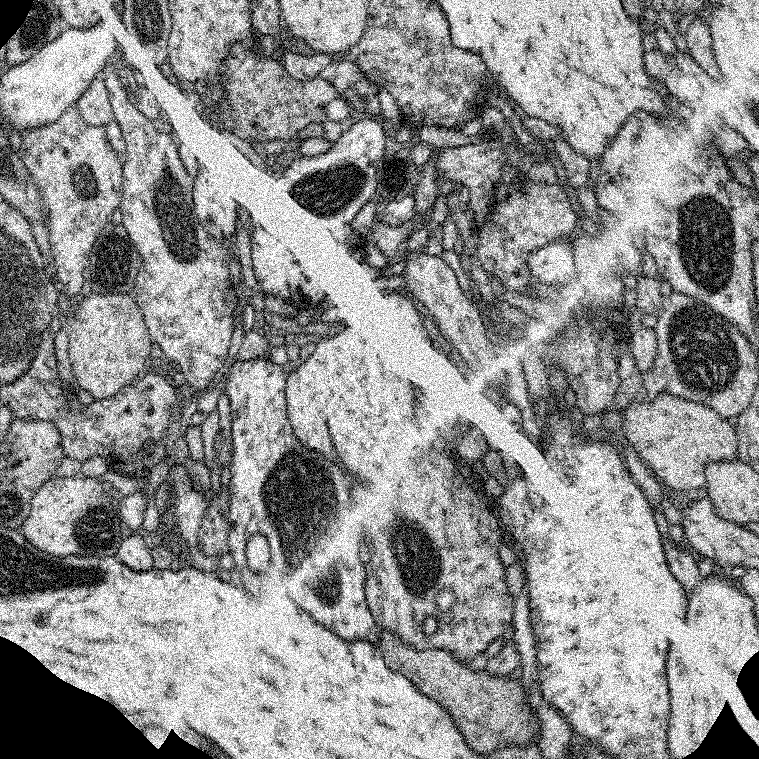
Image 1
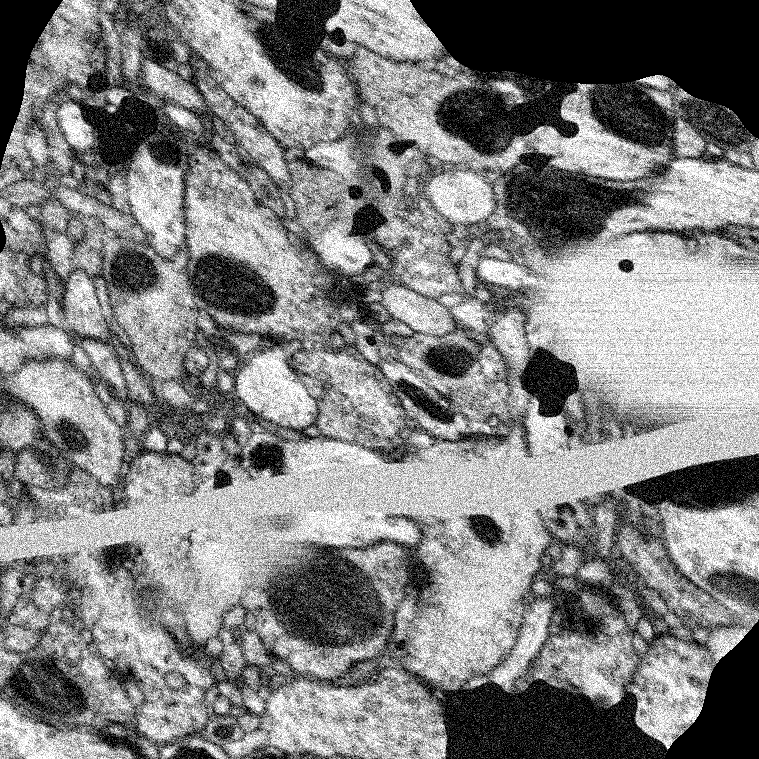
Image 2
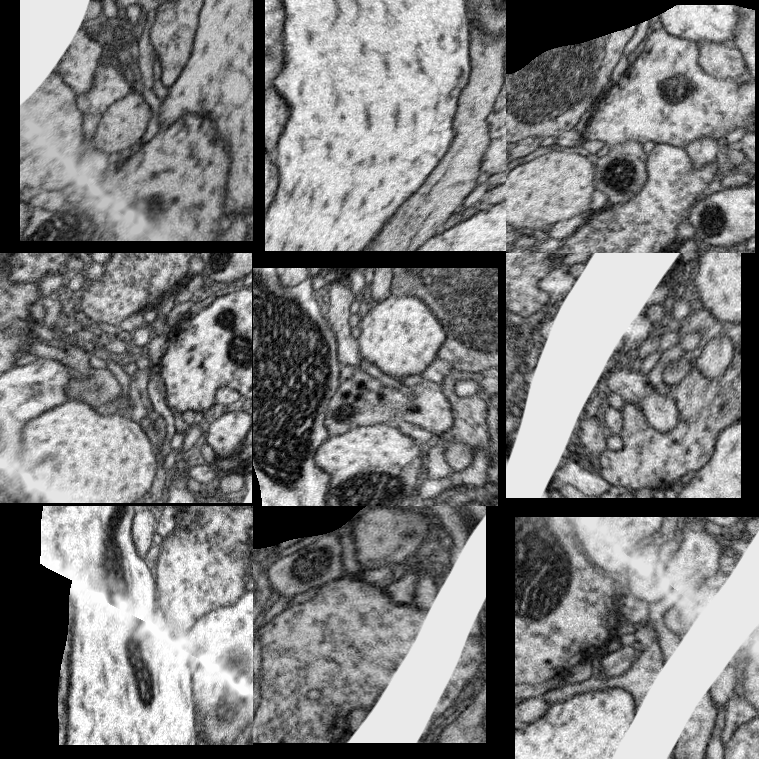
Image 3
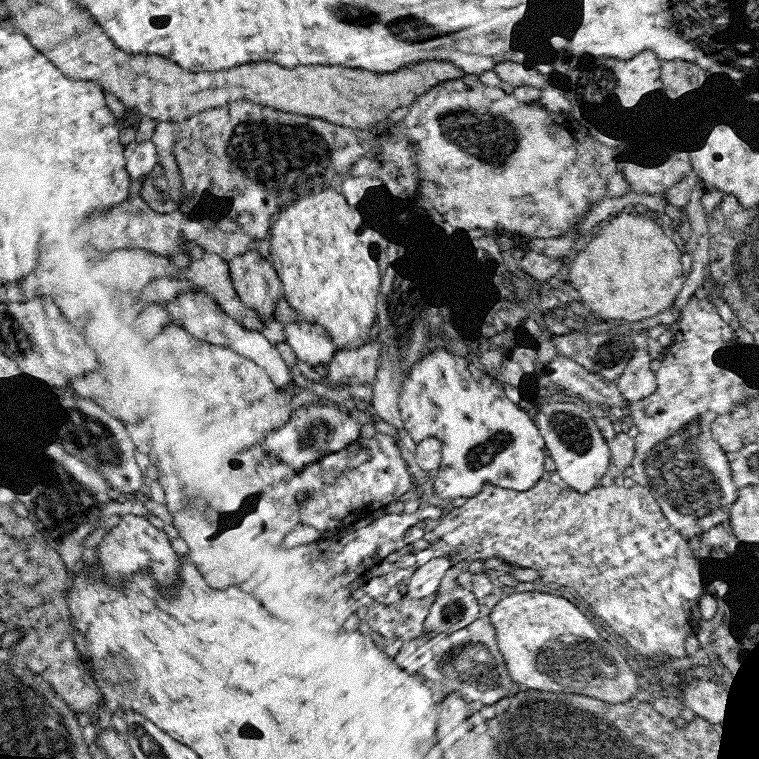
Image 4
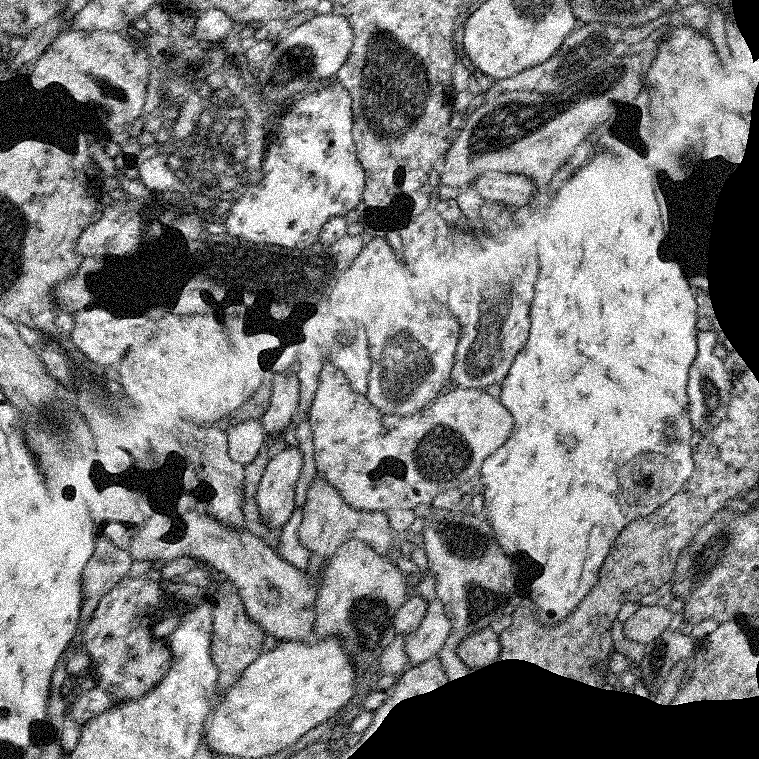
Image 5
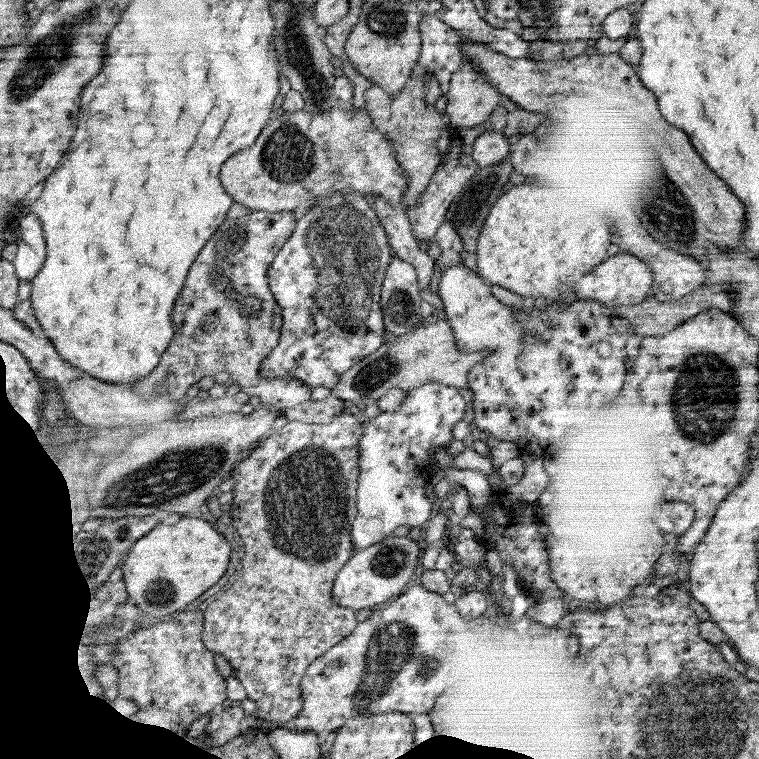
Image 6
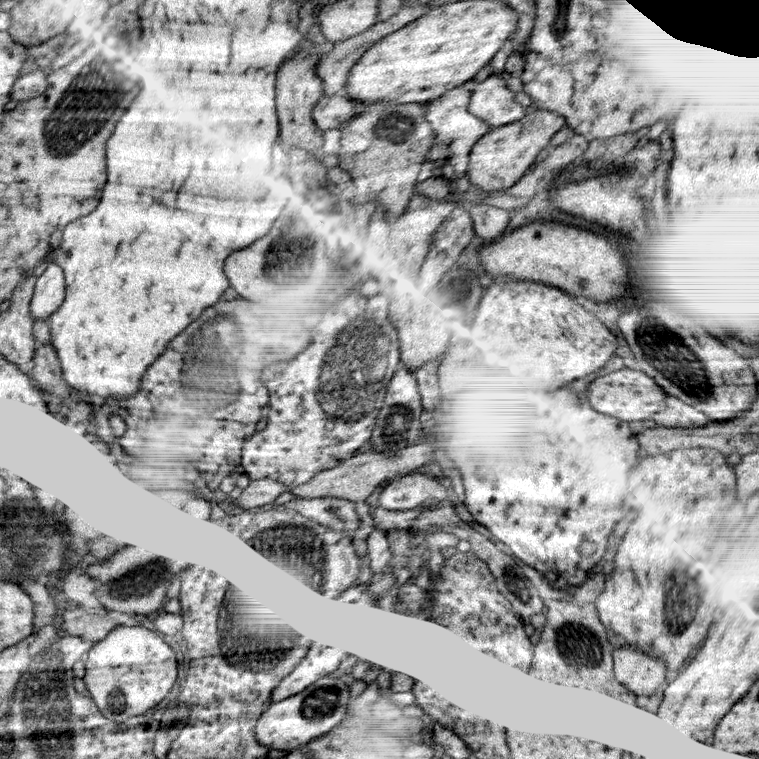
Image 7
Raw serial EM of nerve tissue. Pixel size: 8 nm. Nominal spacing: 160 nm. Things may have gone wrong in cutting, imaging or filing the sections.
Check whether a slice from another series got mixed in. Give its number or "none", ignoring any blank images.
2

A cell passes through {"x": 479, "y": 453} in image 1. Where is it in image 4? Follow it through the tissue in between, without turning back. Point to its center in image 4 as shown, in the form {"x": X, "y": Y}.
{"x": 197, "y": 314}

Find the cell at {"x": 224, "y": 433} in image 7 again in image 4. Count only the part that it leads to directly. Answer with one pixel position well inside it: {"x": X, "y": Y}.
{"x": 320, "y": 580}

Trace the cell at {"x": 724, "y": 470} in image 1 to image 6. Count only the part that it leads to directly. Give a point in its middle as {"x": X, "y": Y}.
{"x": 385, "y": 45}

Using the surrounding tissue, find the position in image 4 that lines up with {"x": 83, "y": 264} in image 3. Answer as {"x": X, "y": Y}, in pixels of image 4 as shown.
{"x": 553, "y": 269}

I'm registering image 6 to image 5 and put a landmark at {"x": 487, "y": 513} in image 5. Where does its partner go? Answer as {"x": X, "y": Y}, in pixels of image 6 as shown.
{"x": 258, "y": 84}

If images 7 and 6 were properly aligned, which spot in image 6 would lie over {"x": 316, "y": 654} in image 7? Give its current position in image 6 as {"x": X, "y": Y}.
{"x": 369, "y": 525}

